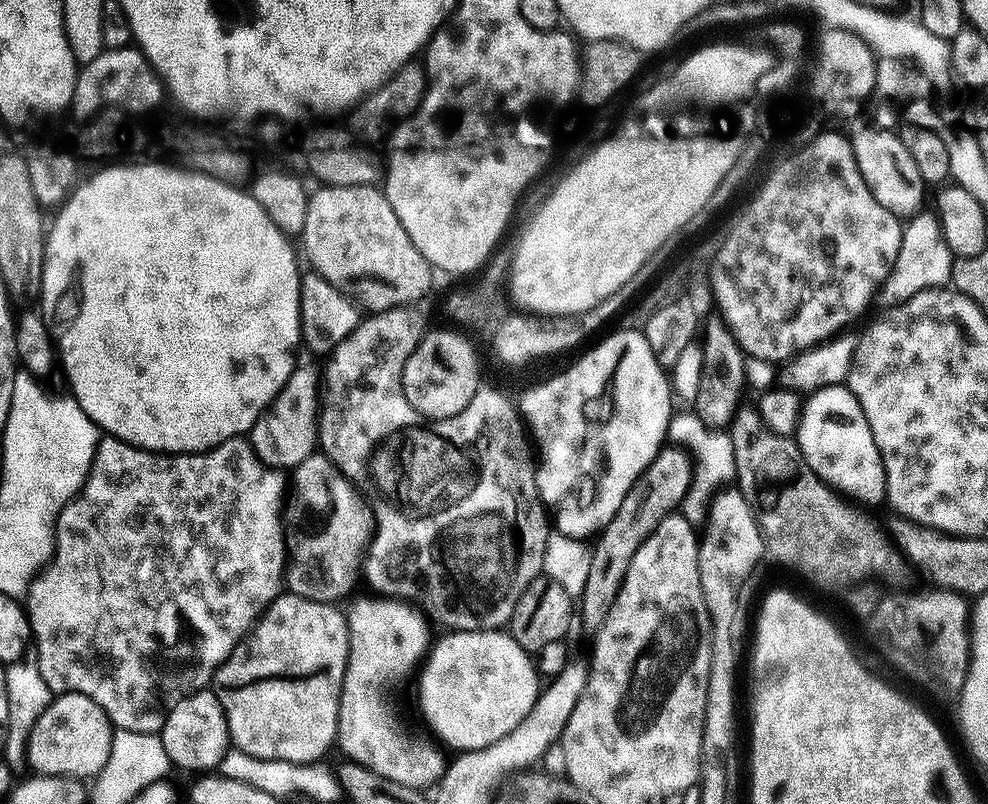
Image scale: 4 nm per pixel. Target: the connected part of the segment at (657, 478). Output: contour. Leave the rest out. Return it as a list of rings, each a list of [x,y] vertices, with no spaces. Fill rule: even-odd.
[[[668,447],[660,450],[650,466],[636,480],[622,500],[614,518],[601,529],[599,536],[595,539],[591,549],[589,578],[578,602],[578,620],[580,616],[580,624],[588,636],[595,635],[605,621],[620,584],[624,581],[625,572],[629,569],[630,558],[637,552],[638,546],[657,528],[662,517],[669,515],[682,504],[688,491],[692,475],[689,455],[677,447],[674,447],[675,449]],[[601,574],[606,574],[606,579],[602,578]]]

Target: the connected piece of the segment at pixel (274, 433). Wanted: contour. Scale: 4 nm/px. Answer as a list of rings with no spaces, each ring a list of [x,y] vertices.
[[[297,363],[290,378],[270,405],[270,414],[262,420],[264,432],[277,452],[275,463],[280,466],[295,467],[318,448],[318,421],[322,407],[322,372],[312,364]]]

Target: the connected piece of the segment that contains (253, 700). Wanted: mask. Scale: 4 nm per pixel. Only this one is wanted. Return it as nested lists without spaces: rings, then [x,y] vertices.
[[[281,594],[256,621],[250,635],[221,662],[214,677],[214,691],[226,714],[231,743],[237,749],[256,759],[315,764],[334,748],[349,638],[345,613],[336,608],[339,607],[335,603],[323,604],[295,594]]]

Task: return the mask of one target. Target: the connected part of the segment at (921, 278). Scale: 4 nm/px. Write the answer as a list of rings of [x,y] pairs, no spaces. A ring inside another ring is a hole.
[[[920,210],[903,225],[900,233],[898,258],[892,267],[892,273],[885,278],[878,293],[885,305],[891,306],[901,300],[921,292],[926,288],[938,288],[947,285],[952,279],[952,262],[954,253],[944,237],[939,215],[935,211]],[[909,223],[909,224],[908,224]]]

